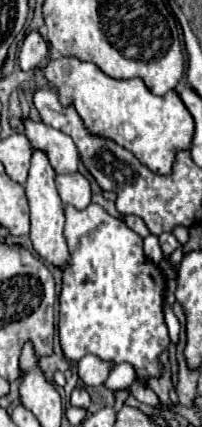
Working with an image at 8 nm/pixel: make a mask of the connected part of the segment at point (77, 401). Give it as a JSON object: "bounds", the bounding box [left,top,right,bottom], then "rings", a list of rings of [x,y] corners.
{"bounds":[71,388,89,408],"rings":[[[75,388],[71,394],[71,406],[77,408],[89,408],[89,394],[85,388]]]}

